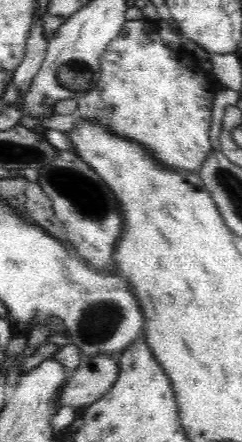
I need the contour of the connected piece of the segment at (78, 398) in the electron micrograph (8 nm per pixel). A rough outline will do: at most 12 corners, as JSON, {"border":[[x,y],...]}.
{"border":[[109,354],[82,356],[58,405],[81,410],[119,377]]}

